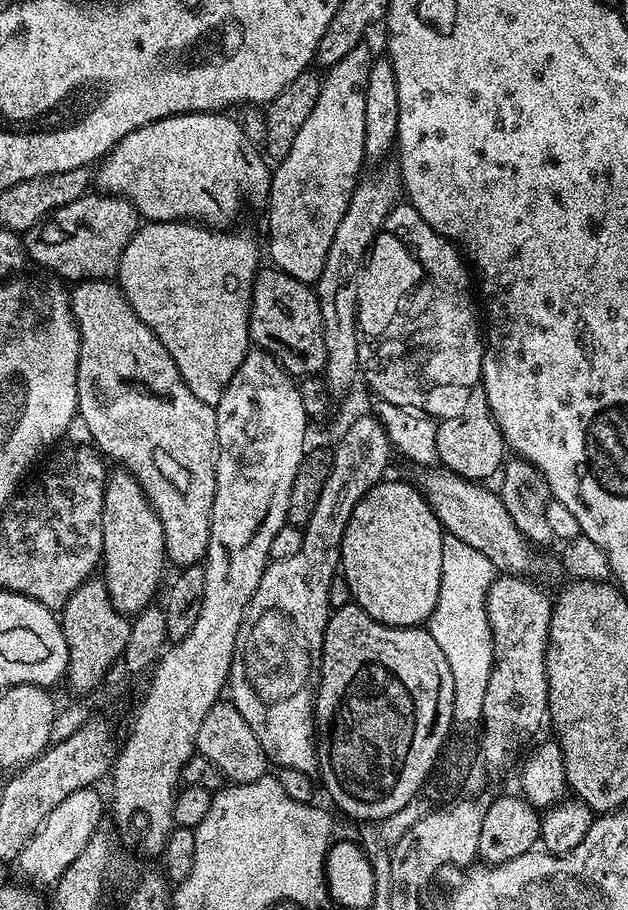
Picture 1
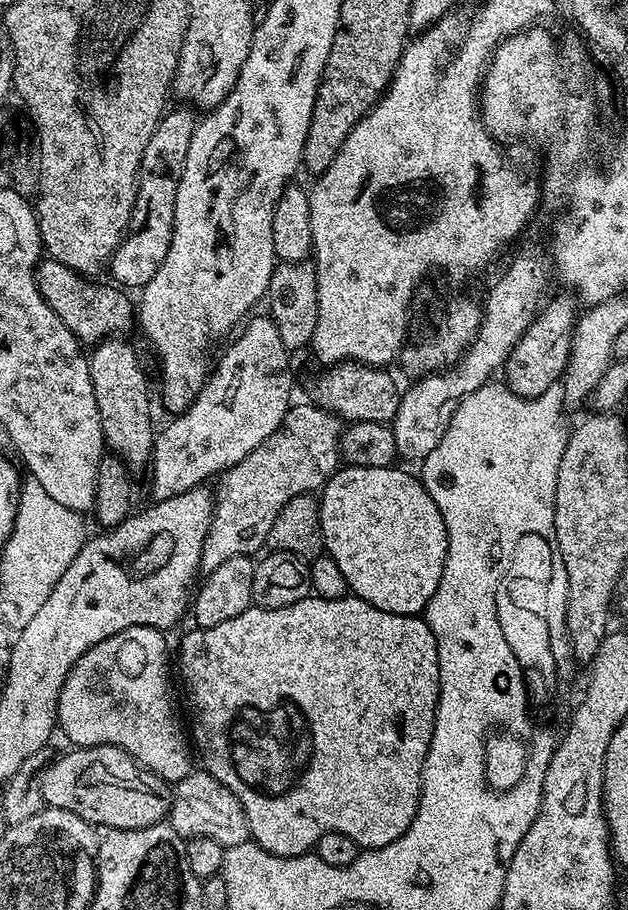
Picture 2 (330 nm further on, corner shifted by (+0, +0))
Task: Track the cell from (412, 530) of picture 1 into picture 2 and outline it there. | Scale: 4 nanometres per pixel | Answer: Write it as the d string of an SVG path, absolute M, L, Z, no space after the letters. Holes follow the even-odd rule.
M344 466L328 477L318 496L320 529L324 539L324 552L342 570L348 591L383 612L414 616L428 607L438 582L442 582L442 566L446 566L448 535L446 522L434 506L434 498L415 475L403 472L397 466L367 468Z

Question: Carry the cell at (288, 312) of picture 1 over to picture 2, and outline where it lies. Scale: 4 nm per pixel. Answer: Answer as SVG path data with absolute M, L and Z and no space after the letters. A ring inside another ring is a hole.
M345 362L323 369L324 372L312 384L311 403L332 412L344 422L378 422L388 424L398 412L402 391L394 377L384 368L373 368L367 364Z

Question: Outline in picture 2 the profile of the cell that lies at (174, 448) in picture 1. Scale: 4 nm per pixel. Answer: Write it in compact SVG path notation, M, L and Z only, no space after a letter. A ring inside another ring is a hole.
M51 258L41 259L36 269L36 281L40 293L46 302L62 318L62 322L76 339L84 346L95 346L102 340L124 334L128 327L134 324L134 304L123 296L125 293L119 287L108 284L96 284L95 279L85 278L79 272L62 266L62 262Z

